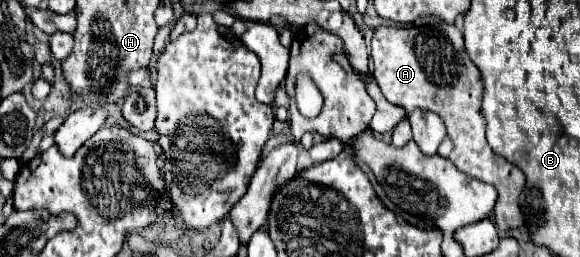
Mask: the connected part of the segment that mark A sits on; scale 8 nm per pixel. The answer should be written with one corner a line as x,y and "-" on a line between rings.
440,25
440,29
420,27
376,27
370,57
374,61
374,77
382,95
402,107
408,115
420,107
424,111
438,113
454,139
454,151
450,161
466,175
492,183
498,191
494,207
494,223
500,233
522,227
524,215
518,205
518,195
524,189
524,173
504,157
496,155
484,137
484,115
482,115
482,81
468,59
464,49
462,31
454,25

